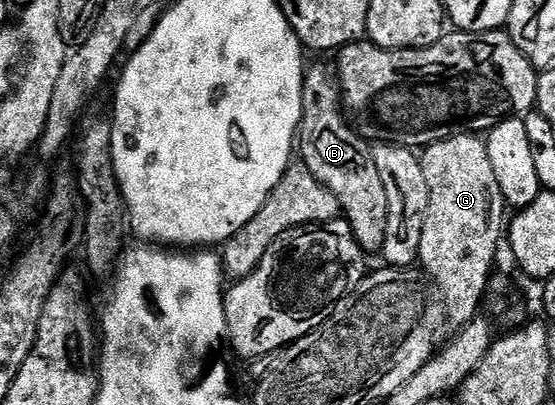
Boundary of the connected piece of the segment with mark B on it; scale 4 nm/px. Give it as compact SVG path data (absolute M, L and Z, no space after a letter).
M314 63L302 73L302 121L298 124L296 147L300 152L301 162L316 177L316 181L330 190L336 197L341 214L346 224L352 229L354 240L363 252L381 252L384 245L384 233L388 229L388 196L384 194L384 185L380 181L380 172L376 170L376 161L370 156L371 144L363 139L350 126L342 106L342 88L338 86L338 73L333 66L326 63Z

